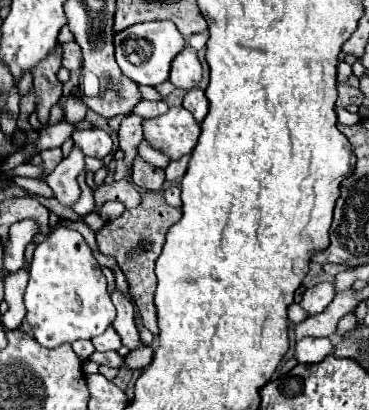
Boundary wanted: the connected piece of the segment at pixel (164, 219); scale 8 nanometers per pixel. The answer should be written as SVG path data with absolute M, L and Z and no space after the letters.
M144 192L142 200L140 200L140 204L136 208L124 210L122 216L118 216L116 220L106 222L106 226L100 232L96 232L100 252L106 254L106 256L114 256L118 260L118 266L120 266L120 270L124 272L124 276L128 280L130 294L132 294L136 306L142 312L144 326L154 336L158 336L156 306L154 306L154 292L156 292L154 262L160 256L160 250L162 250L164 236L166 236L168 228L172 224L176 224L180 218L182 218L182 212L178 208L168 206L160 192Z

